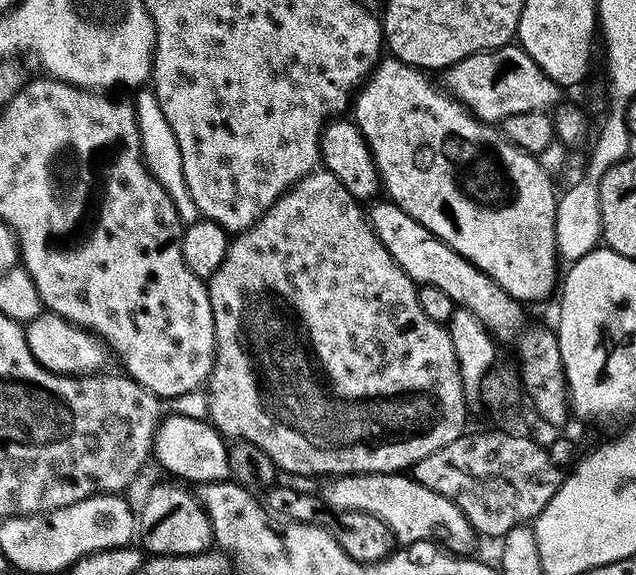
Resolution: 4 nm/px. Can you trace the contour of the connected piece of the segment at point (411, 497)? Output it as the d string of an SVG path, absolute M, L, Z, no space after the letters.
M363 472L345 473L343 476L326 479L319 489L319 495L325 504L333 509L359 510L379 517L392 532L394 541L401 546L422 543L426 540L437 540L441 533L445 538L444 547L454 555L469 556L479 541L478 533L463 515L462 510L449 498L427 488L412 477L412 475L395 472Z

